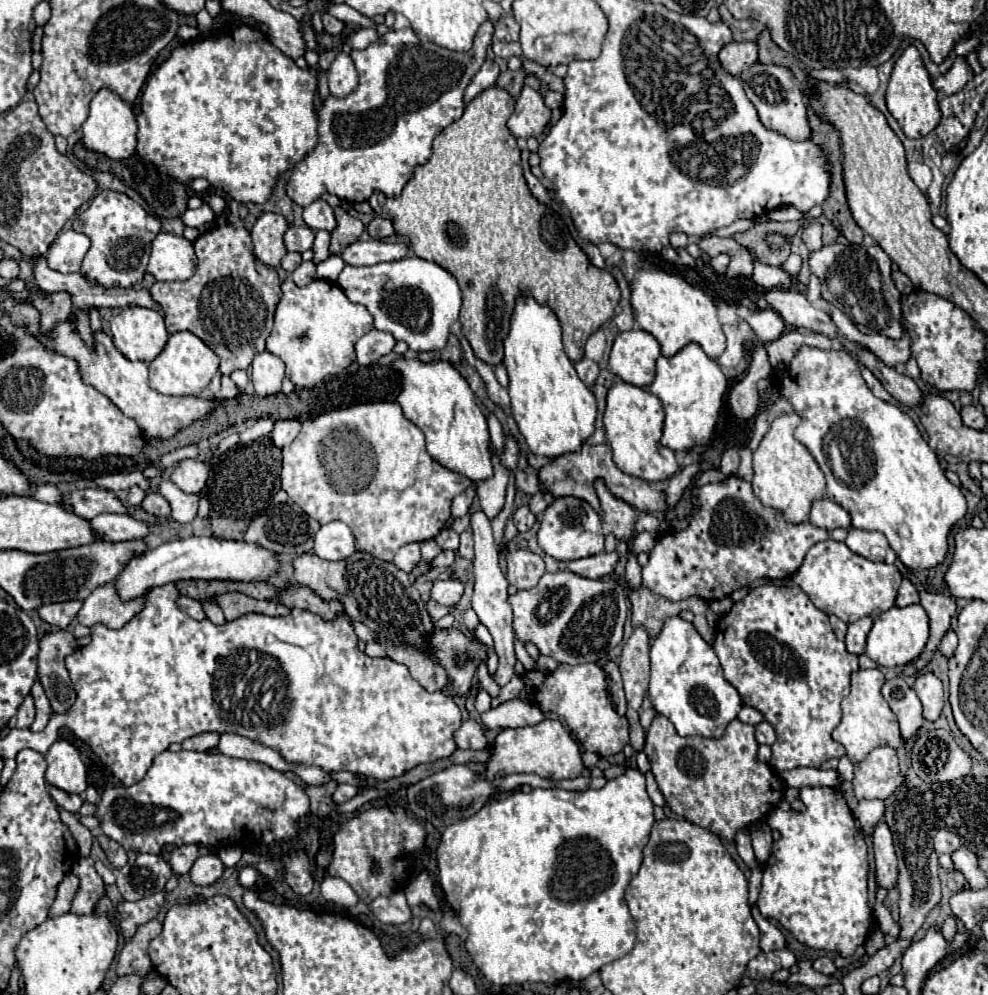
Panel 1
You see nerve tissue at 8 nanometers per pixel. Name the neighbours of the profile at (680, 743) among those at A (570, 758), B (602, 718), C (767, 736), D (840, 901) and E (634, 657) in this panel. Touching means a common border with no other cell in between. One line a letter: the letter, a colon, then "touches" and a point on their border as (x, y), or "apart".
A: apart
B: apart
C: touches (755, 737)
D: touches (770, 813)
E: touches (644, 739)

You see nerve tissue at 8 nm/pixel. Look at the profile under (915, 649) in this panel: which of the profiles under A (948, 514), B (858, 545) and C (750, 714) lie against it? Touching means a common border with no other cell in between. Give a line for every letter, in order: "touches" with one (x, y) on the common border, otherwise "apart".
A: apart
B: apart
C: apart

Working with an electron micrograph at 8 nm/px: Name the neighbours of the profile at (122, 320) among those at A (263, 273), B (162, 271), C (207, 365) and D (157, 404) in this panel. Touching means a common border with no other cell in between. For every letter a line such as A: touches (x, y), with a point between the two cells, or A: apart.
A: touches (165, 323)
B: apart
C: touches (161, 351)
D: touches (124, 355)

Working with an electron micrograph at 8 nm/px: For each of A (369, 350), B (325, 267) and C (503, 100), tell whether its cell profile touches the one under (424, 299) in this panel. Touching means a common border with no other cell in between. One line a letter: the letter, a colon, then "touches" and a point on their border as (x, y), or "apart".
A: touches (387, 332)
B: touches (340, 273)
C: touches (446, 271)

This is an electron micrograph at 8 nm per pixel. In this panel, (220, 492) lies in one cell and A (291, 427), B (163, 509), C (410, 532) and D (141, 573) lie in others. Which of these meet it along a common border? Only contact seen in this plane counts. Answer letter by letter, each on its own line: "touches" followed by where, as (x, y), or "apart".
A: touches (274, 443)
B: apart
C: touches (281, 469)
D: touches (226, 538)

